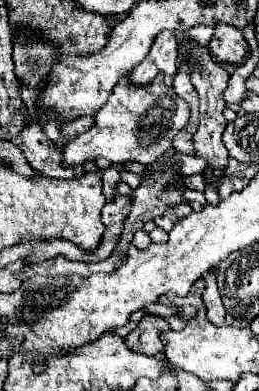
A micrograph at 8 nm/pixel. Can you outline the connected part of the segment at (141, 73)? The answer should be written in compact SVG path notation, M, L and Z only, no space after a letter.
M172 31L158 33L148 57L138 67L134 67L134 71L128 75L130 83L150 85L158 73L164 73L166 83L172 85L172 79L176 75L176 55L178 53L176 53L174 33Z

